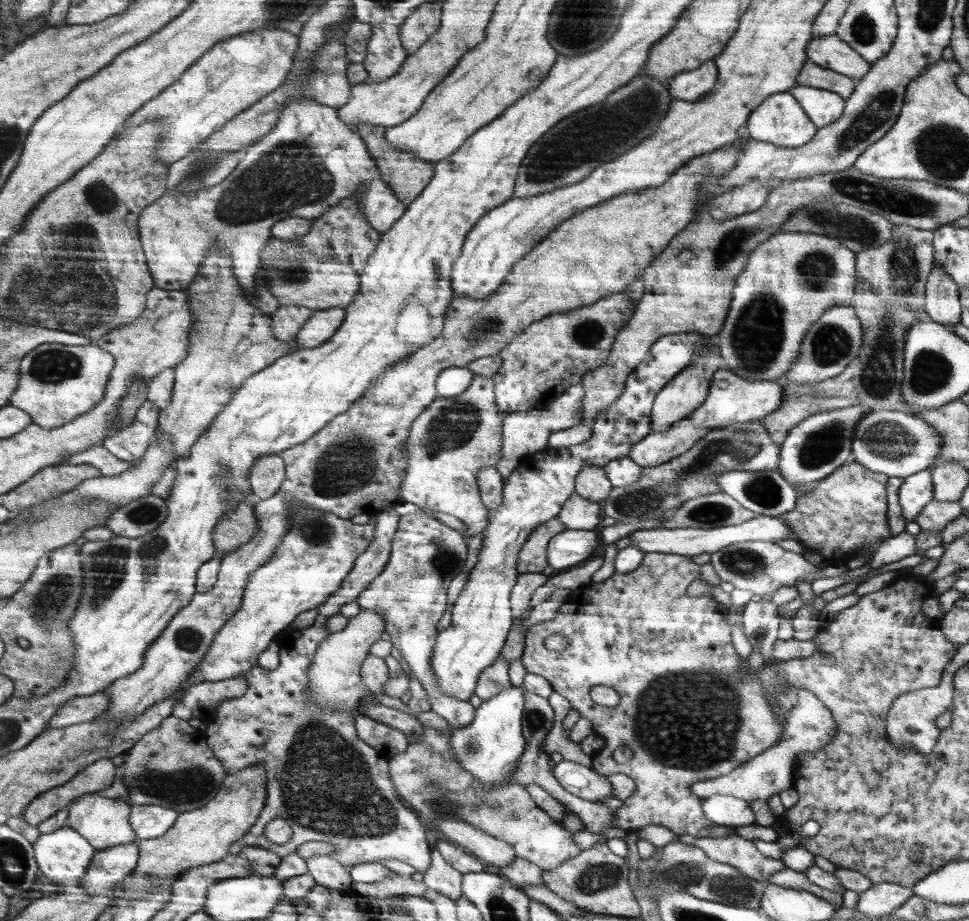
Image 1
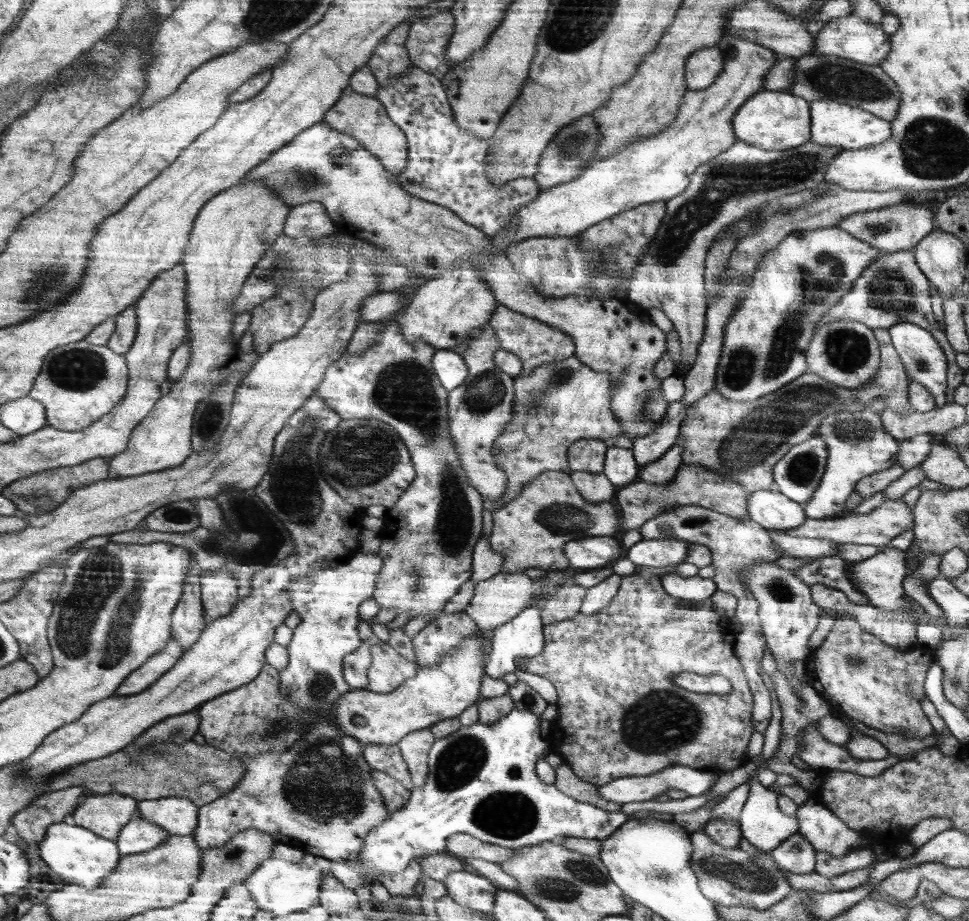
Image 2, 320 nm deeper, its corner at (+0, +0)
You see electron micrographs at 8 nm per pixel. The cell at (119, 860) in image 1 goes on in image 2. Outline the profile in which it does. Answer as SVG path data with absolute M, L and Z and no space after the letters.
M139 812L123 827L115 839L121 856L138 855L159 847L171 833L152 822L147 822Z

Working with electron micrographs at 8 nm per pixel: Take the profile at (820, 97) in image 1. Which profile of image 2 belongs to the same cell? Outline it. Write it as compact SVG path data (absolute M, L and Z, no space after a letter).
M839 101L811 102L811 142L818 145L841 146L845 151L883 144L891 137L891 124L866 109L840 104Z

